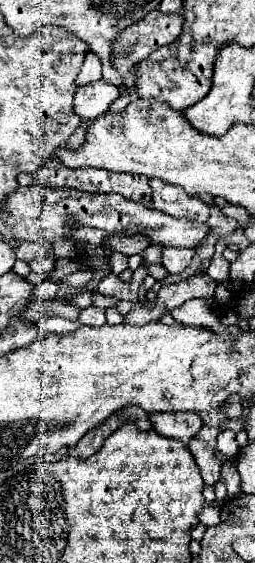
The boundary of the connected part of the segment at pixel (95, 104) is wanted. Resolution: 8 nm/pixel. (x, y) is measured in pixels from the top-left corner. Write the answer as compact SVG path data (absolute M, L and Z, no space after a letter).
M98 80L88 86L80 86L74 96L74 112L82 120L94 120L102 116L114 100L120 98L120 90L104 80Z

